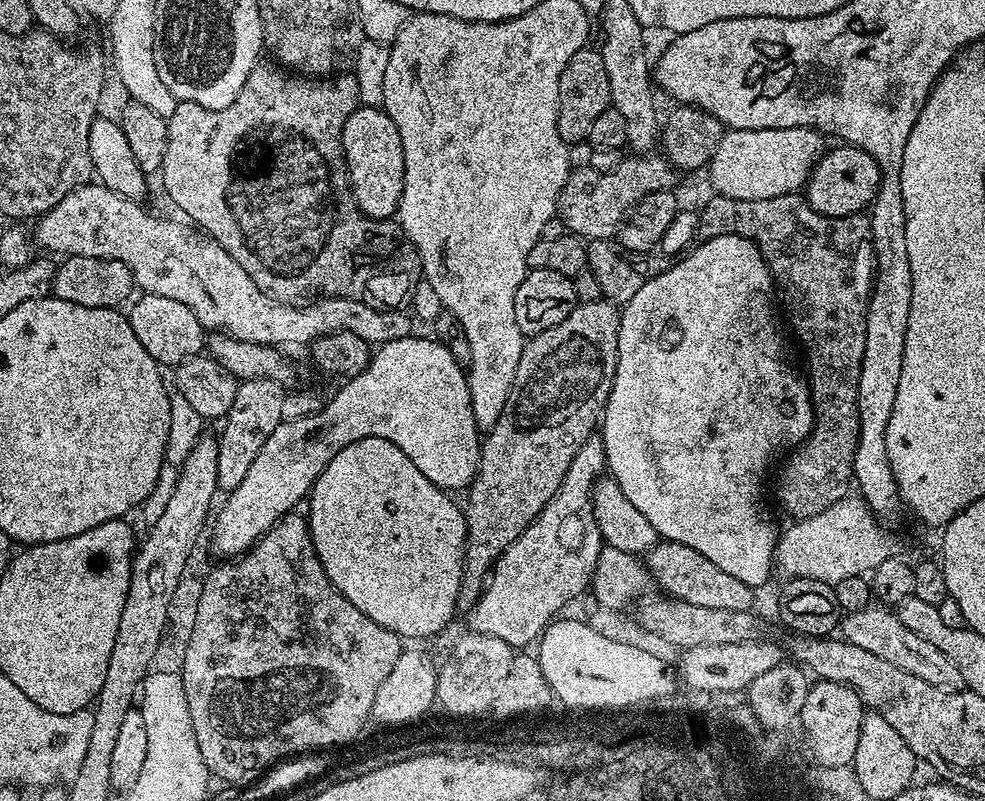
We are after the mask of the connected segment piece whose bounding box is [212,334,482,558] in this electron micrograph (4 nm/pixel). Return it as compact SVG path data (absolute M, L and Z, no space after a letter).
M413 334L406 338L398 338L394 342L386 342L379 345L371 353L366 370L362 370L362 374L345 379L344 384L332 396L332 401L325 403L320 411L313 413L311 416L300 417L297 420L285 420L274 430L274 434L270 434L270 438L266 438L266 446L262 446L262 450L258 452L258 458L254 458L250 471L246 473L246 478L242 478L241 484L227 493L224 505L220 508L220 513L215 513L214 524L216 520L216 529L212 532L212 544L221 552L224 558L239 558L248 552L258 543L264 535L279 522L282 517L289 515L293 511L292 508L296 503L303 501L305 497L311 493L316 479L322 474L322 470L334 458L334 454L338 454L338 450L342 450L346 446L350 446L354 442L358 442L362 438L386 438L390 442L394 442L394 446L398 446L398 450L402 450L402 454L406 454L406 458L410 458L410 462L414 462L414 466L418 466L418 470L422 470L422 474L426 474L426 478L430 478L430 482L434 482L439 488L445 490L453 490L452 488L467 489L472 483L472 479L476 476L476 471L480 465L480 446L482 443L482 429L474 422L474 410L470 402L470 390L468 389L468 378L465 369L454 358L454 354L448 349L447 344L439 339L431 338L427 340L424 336Z

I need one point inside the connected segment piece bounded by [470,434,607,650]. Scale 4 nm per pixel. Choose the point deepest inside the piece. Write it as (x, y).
(552, 562)

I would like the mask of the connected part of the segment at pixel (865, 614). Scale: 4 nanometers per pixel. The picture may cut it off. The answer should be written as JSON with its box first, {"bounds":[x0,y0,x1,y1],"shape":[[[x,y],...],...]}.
{"bounds":[838,606,964,692],"shape":[[[869,606],[857,613],[847,614],[839,621],[838,632],[845,640],[854,646],[862,646],[862,650],[870,650],[870,654],[878,654],[878,658],[886,658],[898,670],[906,670],[906,674],[914,674],[914,678],[922,678],[922,682],[930,682],[930,686],[938,686],[947,692],[959,692],[964,688],[962,674],[958,674],[958,666],[937,650],[930,646],[918,634],[912,633],[896,616],[895,611],[884,606]]]}

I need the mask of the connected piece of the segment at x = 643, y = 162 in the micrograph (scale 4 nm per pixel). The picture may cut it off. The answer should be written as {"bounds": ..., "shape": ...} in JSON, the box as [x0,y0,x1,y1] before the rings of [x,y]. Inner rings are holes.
{"bounds":[556,154,677,241],"shape":[[[632,154],[621,159],[620,164],[609,172],[599,172],[587,166],[573,167],[568,173],[566,186],[562,186],[556,203],[558,217],[571,235],[585,241],[611,240],[619,233],[636,205],[647,196],[673,187],[677,169],[660,154]]]}

